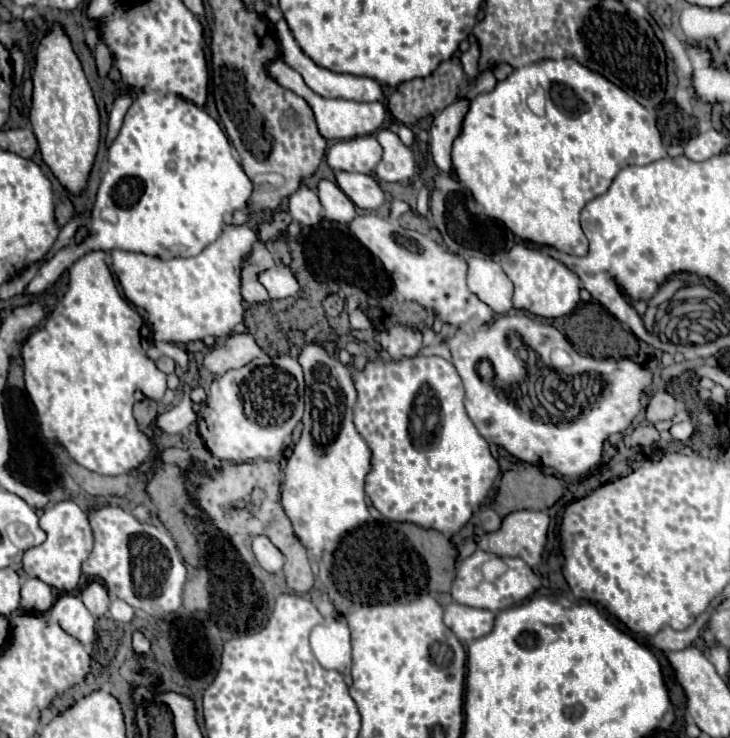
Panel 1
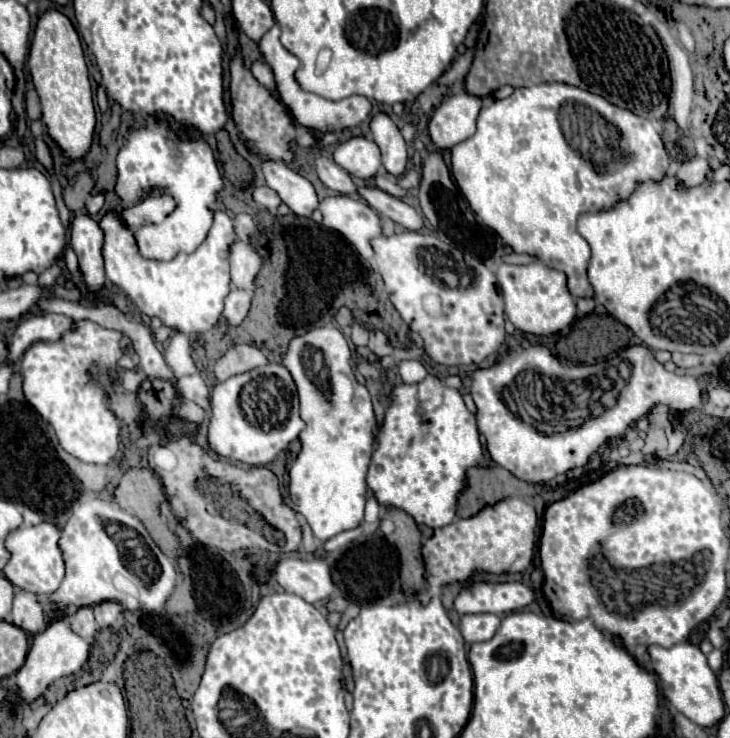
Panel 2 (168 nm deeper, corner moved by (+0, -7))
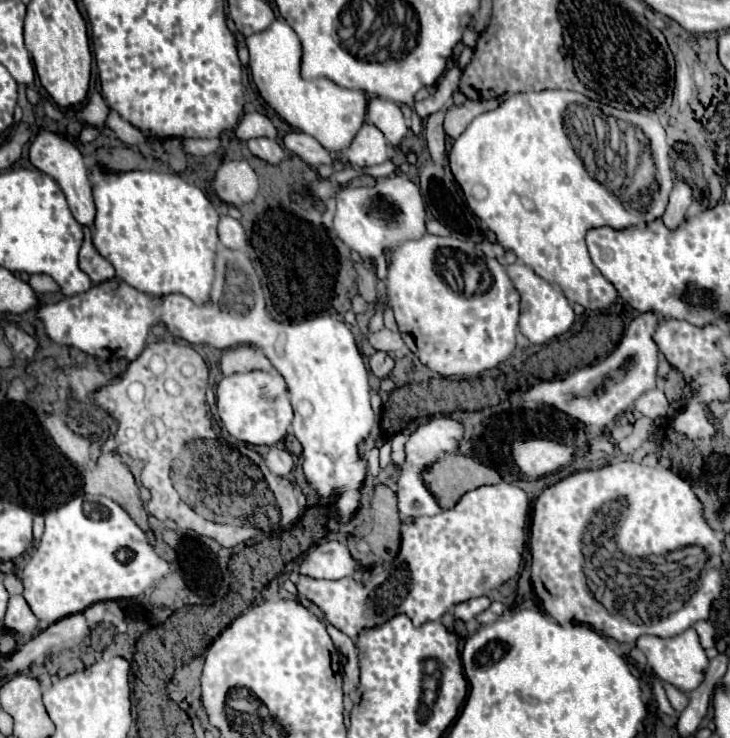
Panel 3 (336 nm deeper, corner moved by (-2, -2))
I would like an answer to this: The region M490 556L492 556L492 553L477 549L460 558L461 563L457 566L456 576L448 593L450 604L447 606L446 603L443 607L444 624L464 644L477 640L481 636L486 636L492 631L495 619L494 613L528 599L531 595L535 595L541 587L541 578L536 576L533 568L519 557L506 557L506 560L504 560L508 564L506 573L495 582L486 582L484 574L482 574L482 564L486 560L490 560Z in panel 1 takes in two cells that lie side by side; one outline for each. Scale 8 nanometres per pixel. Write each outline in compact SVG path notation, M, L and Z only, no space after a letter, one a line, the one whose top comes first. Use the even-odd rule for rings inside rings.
M477 549L460 558L461 563L457 566L456 576L448 593L450 600L457 602L457 604L463 604L463 606L471 606L472 608L496 613L512 606L512 604L528 599L531 595L535 595L541 587L541 578L536 576L533 568L519 557L506 557L506 560L504 560L508 564L506 573L495 582L486 582L484 574L482 574L482 564L486 560L490 560L490 556L492 556L492 553Z
M448 600L448 602L450 604L447 606L446 603L443 607L444 624L462 643L468 644L492 631L494 612L463 606L453 600Z

